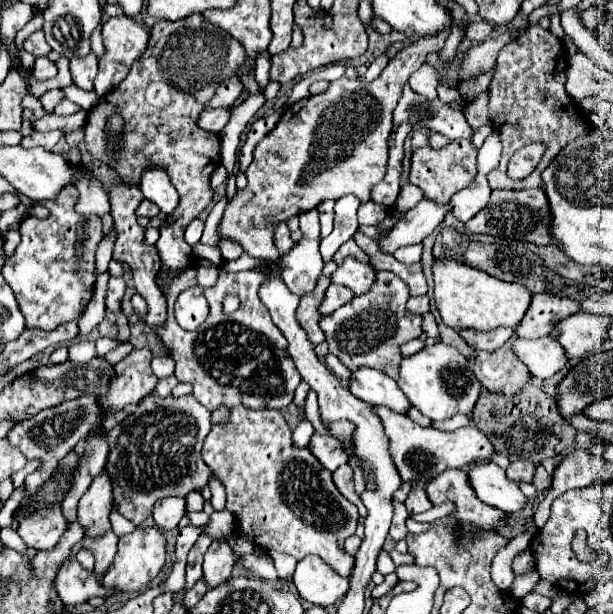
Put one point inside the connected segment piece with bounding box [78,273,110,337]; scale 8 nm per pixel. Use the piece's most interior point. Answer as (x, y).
(94, 314)

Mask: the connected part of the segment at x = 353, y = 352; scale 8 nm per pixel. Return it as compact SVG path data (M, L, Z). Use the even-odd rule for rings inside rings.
M378 271L376 281L368 293L354 297L332 315L320 319L320 327L326 333L330 353L336 355L350 371L356 371L360 367L372 367L392 379L398 379L402 361L400 345L420 337L422 333L422 317L416 317L406 309L408 297L408 287L402 279L398 279L390 271Z

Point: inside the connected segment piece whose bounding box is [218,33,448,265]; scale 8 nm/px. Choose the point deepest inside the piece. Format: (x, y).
(325, 146)

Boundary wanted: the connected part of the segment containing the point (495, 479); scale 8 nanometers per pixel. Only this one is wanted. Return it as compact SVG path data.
M482 461L474 465L468 475L478 499L486 505L504 509L508 513L522 511L528 505L528 499L520 491L518 483L506 479L504 469L500 469L492 461Z

